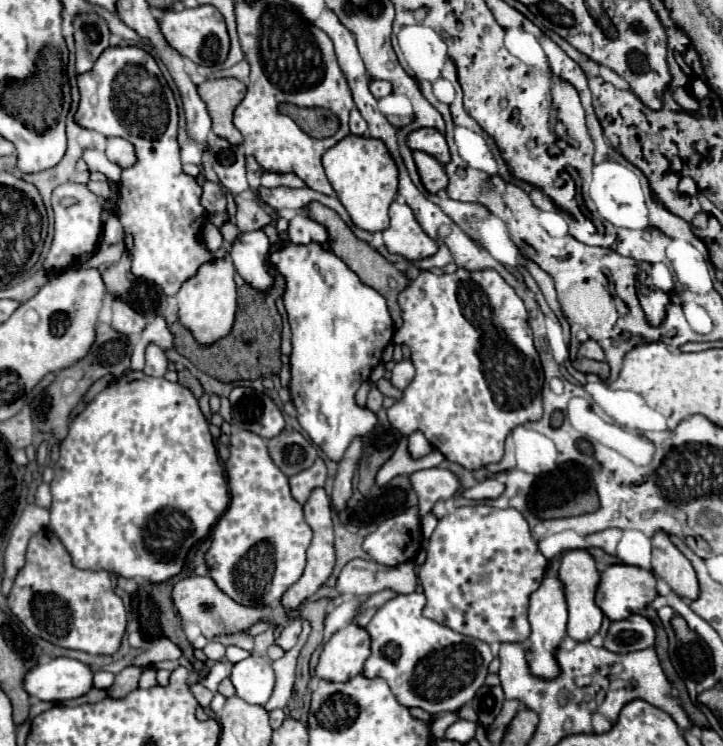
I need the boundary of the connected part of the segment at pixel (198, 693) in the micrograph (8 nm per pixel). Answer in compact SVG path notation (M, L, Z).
M193 675L193 679L191 679L191 683L195 683L195 685L191 685L191 691L193 691L193 697L197 699L197 703L199 703L201 707L209 707L211 699L213 699L213 693L211 693L207 687L203 687L203 685L197 681L195 675Z

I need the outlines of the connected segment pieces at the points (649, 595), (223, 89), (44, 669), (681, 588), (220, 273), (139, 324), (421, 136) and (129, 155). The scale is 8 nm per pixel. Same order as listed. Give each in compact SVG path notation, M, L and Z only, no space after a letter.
M625 563L609 565L607 569L601 571L599 585L603 585L603 591L597 591L595 603L611 621L621 621L633 613L641 613L657 597L655 583L657 583L657 577L647 569L641 569L635 565L625 565Z
M207 79L197 91L213 119L213 133L233 145L241 145L243 135L233 125L233 111L245 97L245 85L237 79Z
M57 657L47 663L37 663L23 677L23 687L29 697L39 701L67 701L91 691L93 671L67 657Z
M657 531L651 537L651 567L653 573L667 581L667 585L685 601L693 601L699 595L699 585L689 559L669 541L669 535Z
M219 259L199 267L199 273L185 281L185 285L175 295L177 299L177 319L179 323L193 333L193 339L201 345L215 343L229 335L237 309L237 291L235 291L235 267L229 259Z
M113 299L113 329L121 331L123 335L139 335L145 329L145 317L133 311L121 299Z
M421 127L421 129L415 129L407 135L407 145L409 149L417 149L417 151L425 151L429 155L433 155L439 163L449 163L449 147L447 147L447 141L445 137L433 129L433 127Z
M109 137L107 139L107 149L105 149L107 157L117 163L119 167L131 167L135 163L135 149L129 141L121 139L121 137Z

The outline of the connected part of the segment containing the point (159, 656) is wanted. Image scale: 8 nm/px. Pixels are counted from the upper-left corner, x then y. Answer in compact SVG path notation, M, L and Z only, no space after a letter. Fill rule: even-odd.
M157 639L147 651L143 651L141 655L137 655L131 665L137 665L137 667L145 667L145 665L155 665L155 663L161 663L161 661L169 661L169 659L179 659L181 657L181 649L171 643L169 639Z

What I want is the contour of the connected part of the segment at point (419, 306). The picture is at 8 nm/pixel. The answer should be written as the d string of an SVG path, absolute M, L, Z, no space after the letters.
M457 269L455 273L435 273L435 271L421 271L417 279L413 279L399 295L399 305L401 305L401 313L403 313L403 325L395 331L393 343L399 345L409 345L411 349L411 361L415 365L415 377L413 381L405 387L403 397L399 401L395 401L393 407L387 409L387 417L389 423L403 435L409 435L413 431L421 431L427 441L441 451L449 461L459 463L465 469L481 469L489 463L497 463L503 457L503 443L505 437L517 427L523 425L527 421L539 421L543 415L543 403L541 403L541 389L543 389L543 367L539 361L539 353L533 347L533 333L529 329L527 323L527 309L523 305L523 301L517 297L517 293L513 291L511 285L507 285L503 281L503 277L493 271L493 269L483 269L483 271L471 271L465 273L465 269Z

